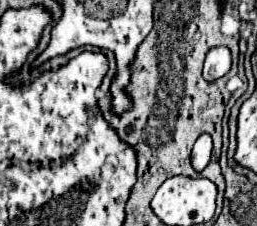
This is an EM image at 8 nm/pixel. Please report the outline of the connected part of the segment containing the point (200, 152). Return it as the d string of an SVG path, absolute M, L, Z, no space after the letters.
M201 134L193 146L193 156L191 156L191 164L197 172L201 172L209 160L211 160L211 152L213 152L213 138L211 134Z

